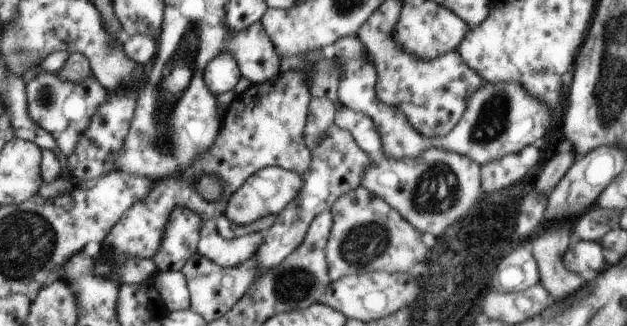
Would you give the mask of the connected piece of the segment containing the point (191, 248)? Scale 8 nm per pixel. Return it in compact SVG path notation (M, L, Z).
M173 209L163 233L160 249L152 259L157 267L157 272L180 272L190 257L197 253L201 222L201 217L189 209Z

